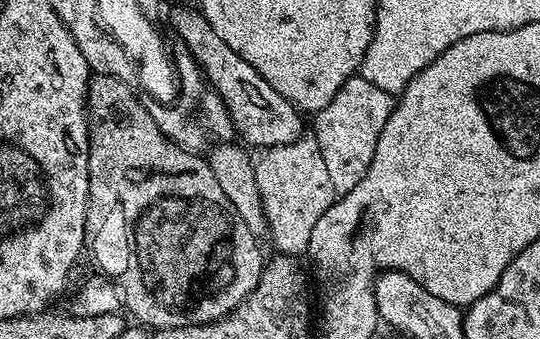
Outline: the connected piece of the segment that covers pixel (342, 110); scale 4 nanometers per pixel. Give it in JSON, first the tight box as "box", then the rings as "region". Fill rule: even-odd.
{"box":[311,74,394,196],"region":[[[356,74],[338,89],[337,95],[325,108],[316,111],[311,132],[321,149],[336,195],[342,196],[354,190],[364,178],[385,123],[392,115],[394,103],[394,95],[374,87],[363,75]]]}

